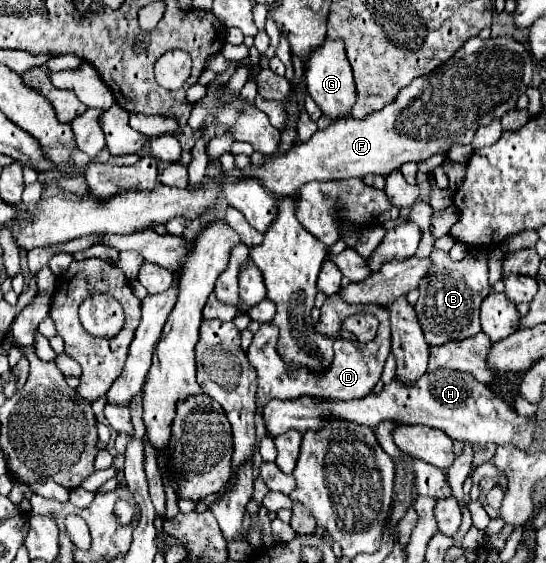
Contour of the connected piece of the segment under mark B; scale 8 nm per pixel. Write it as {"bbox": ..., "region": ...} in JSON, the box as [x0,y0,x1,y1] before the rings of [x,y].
{"bbox":[416,250,490,344],"region":[[[434,250],[432,270],[420,280],[420,298],[416,302],[416,316],[420,320],[424,338],[428,344],[444,344],[470,338],[478,334],[480,328],[480,304],[490,292],[488,284],[488,256],[468,254],[464,260],[454,262],[446,252]]]}

